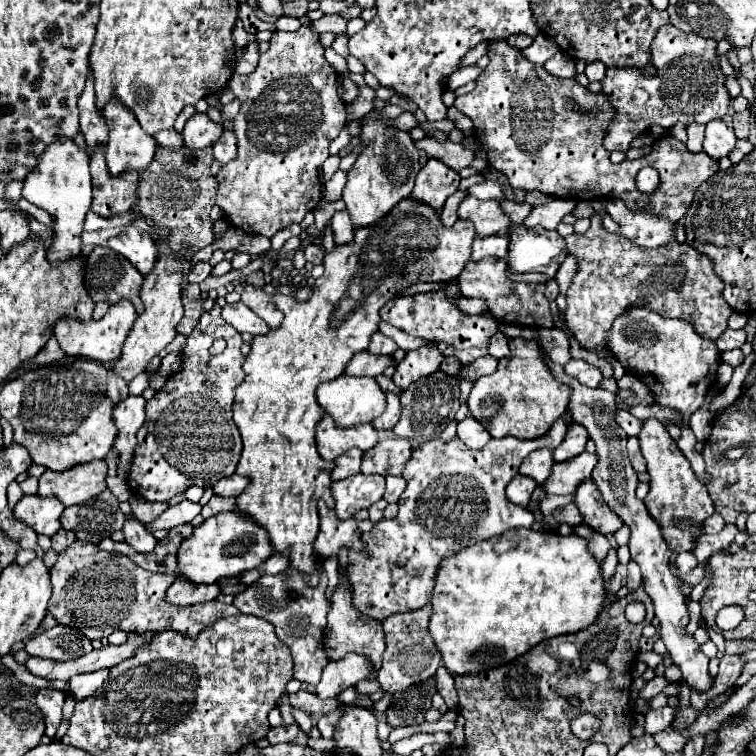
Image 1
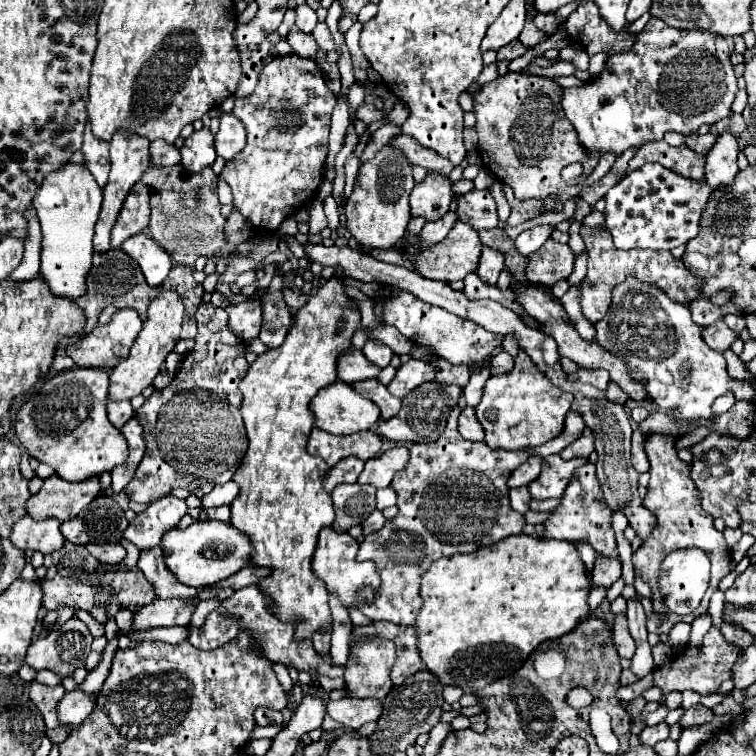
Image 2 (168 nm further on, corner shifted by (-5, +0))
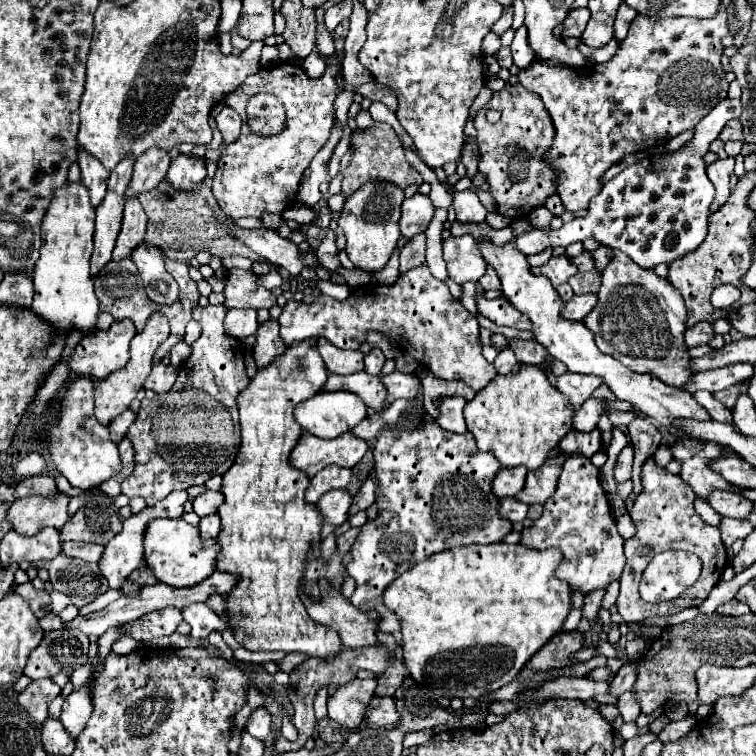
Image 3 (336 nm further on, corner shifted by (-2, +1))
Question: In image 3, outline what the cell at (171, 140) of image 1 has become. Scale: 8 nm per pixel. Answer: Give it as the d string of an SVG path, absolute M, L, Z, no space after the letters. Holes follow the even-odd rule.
M149 148L143 156L139 156L135 160L133 178L127 186L125 198L131 198L131 196L137 196L139 192L149 192L149 190L157 188L157 184L167 174L169 162L171 162L169 154L159 148Z

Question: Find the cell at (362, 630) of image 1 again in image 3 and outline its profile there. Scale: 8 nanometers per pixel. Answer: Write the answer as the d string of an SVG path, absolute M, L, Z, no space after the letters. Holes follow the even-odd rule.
M365 678L365 680L351 680L343 688L339 688L327 702L329 718L337 722L341 728L353 732L355 728L361 726L365 718L367 704L371 702L373 694L377 688L375 678Z

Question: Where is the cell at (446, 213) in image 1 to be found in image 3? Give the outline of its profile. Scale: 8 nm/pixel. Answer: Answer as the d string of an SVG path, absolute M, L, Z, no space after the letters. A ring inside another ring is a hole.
M417 234L413 236L405 248L401 250L401 266L399 266L399 272L401 274L407 274L407 270L415 268L415 266L421 266L425 262L425 234Z

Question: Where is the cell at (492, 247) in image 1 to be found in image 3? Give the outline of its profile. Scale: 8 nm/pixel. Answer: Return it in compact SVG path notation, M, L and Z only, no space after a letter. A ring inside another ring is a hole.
M487 266L487 272L485 272L485 276L483 276L479 282L481 282L483 290L501 290L499 276L495 276L495 272L493 272L491 266Z

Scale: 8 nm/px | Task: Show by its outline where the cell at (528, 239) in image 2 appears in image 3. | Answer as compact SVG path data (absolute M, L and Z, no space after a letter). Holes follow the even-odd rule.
M719 100L719 104L695 126L695 134L675 152L661 152L637 160L611 178L591 200L585 218L573 218L559 230L533 230L519 236L517 248L523 254L539 254L547 248L569 246L595 238L597 242L625 252L641 268L653 270L657 264L671 264L693 252L707 236L709 206L715 188L705 174L703 156L709 144L721 134L725 122L741 118L741 100Z

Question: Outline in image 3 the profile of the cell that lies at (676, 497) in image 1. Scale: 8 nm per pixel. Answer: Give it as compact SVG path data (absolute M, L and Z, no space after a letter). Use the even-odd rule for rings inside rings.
M649 458L641 470L641 482L643 482L643 492L635 498L635 504L631 508L631 518L637 526L637 534L625 540L627 566L621 576L621 588L617 598L617 612L625 622L641 622L651 616L663 616L663 612L655 610L653 604L641 602L637 590L641 572L645 570L645 566L653 556L665 550L685 550L703 556L703 564L705 564L703 574L713 574L713 576L705 576L707 580L713 582L713 586L721 580L721 572L727 564L727 552L721 542L719 528L709 526L701 520L701 516L693 508L695 492L691 492L691 488L687 488L687 484L677 474L669 474L665 468L655 466L653 458Z

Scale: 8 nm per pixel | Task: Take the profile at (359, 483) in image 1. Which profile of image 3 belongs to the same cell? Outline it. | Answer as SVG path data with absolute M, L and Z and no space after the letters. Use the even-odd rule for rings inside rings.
M331 490L315 506L319 506L319 512L323 514L323 524L337 528L347 520L351 502L353 498L345 490Z

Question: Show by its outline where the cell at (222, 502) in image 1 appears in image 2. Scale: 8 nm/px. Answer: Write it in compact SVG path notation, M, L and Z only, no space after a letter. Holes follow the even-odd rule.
M222 505L222 507L212 507L212 509L202 509L200 519L218 519L218 521L228 523L230 521L230 507Z

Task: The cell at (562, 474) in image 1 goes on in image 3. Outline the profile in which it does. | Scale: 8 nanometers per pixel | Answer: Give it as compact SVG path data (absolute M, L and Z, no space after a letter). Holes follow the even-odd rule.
M551 458L535 472L527 474L525 488L515 496L515 500L525 504L545 504L545 500L555 492L555 484L563 466L563 458Z

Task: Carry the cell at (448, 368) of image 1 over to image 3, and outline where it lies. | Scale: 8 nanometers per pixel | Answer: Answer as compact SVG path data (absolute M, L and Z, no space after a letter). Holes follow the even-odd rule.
M421 370L419 372L421 378L421 386L423 386L423 407L426 412L436 418L439 415L437 408L433 404L433 400L437 396L462 396L465 400L470 401L475 397L475 392L467 386L463 386L461 382L439 382L439 378L435 378L429 370Z

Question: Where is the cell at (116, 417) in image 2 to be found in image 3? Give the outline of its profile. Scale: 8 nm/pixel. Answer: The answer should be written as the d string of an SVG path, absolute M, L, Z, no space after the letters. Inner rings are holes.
M125 410L121 416L117 416L117 418L109 424L111 440L113 440L115 444L119 444L119 442L125 438L127 428L129 428L133 422L135 422L135 412L131 412L131 410Z

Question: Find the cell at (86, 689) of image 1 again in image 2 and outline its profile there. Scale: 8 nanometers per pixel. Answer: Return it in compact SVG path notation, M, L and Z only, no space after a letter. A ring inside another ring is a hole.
M78 687L74 691L68 691L58 703L60 723L70 723L76 729L94 709L94 701L96 697L86 697L86 693L82 693L82 689Z

